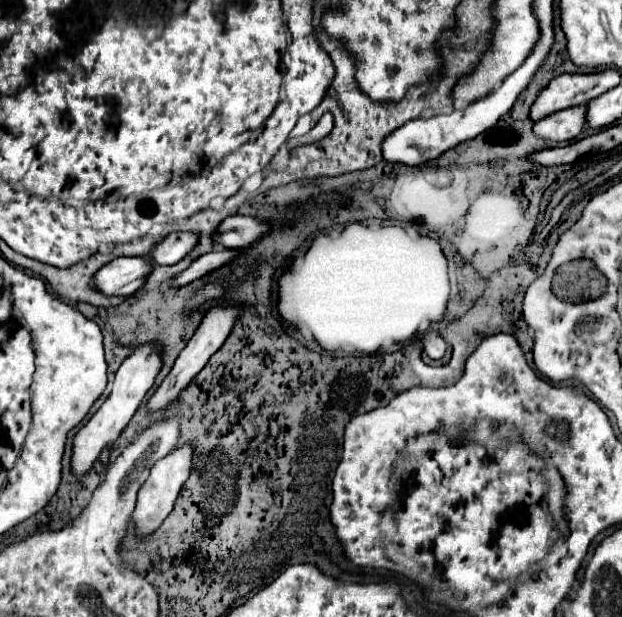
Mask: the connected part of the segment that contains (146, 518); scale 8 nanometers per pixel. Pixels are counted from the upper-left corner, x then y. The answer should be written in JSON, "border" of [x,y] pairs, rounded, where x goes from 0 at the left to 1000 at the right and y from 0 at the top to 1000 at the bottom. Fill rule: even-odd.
{"border":[[[294,721],[285,731],[275,731],[268,741],[256,744],[246,754],[236,780],[223,793],[220,818],[217,818],[217,828],[214,828],[214,838],[211,838],[220,870],[236,870],[246,861],[252,861],[256,851],[265,844],[265,838],[275,831],[278,815],[281,815],[281,809],[285,809],[285,802],[291,796],[291,786],[301,780],[301,773],[307,767],[307,741],[310,741],[310,724]]]}

